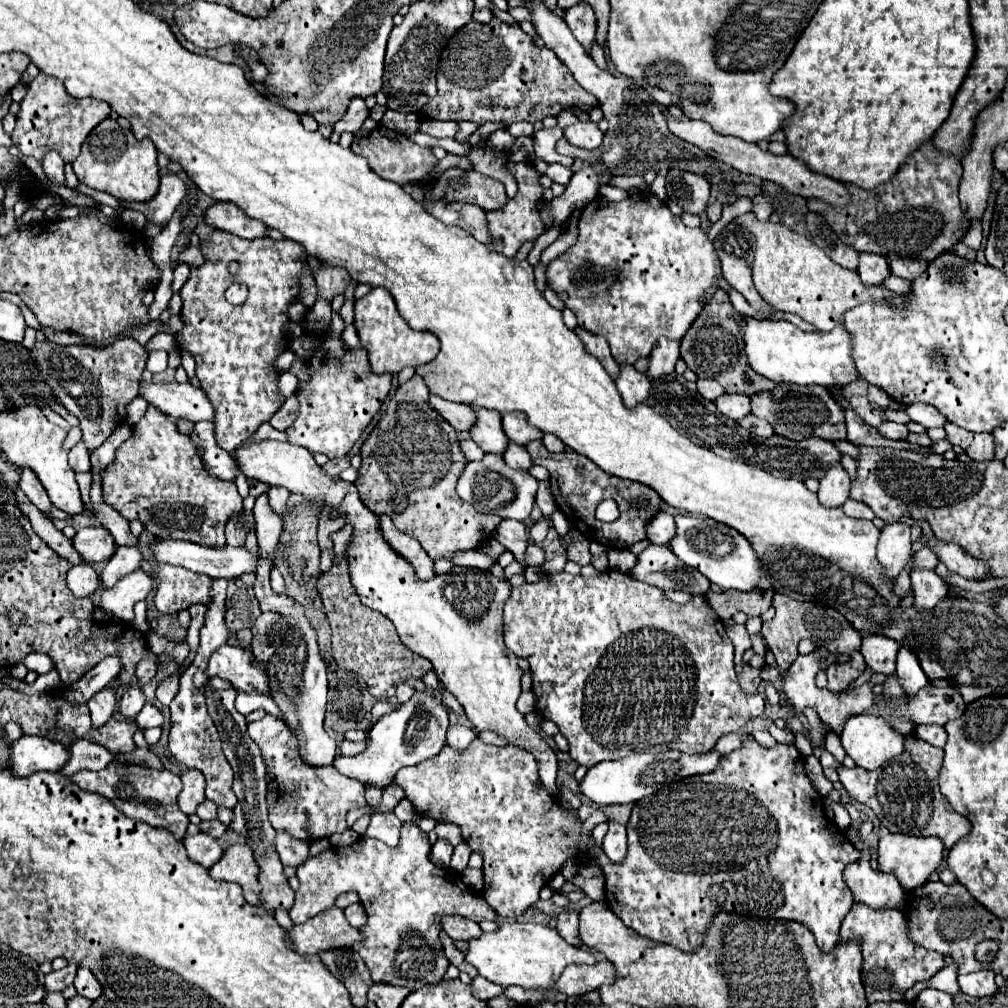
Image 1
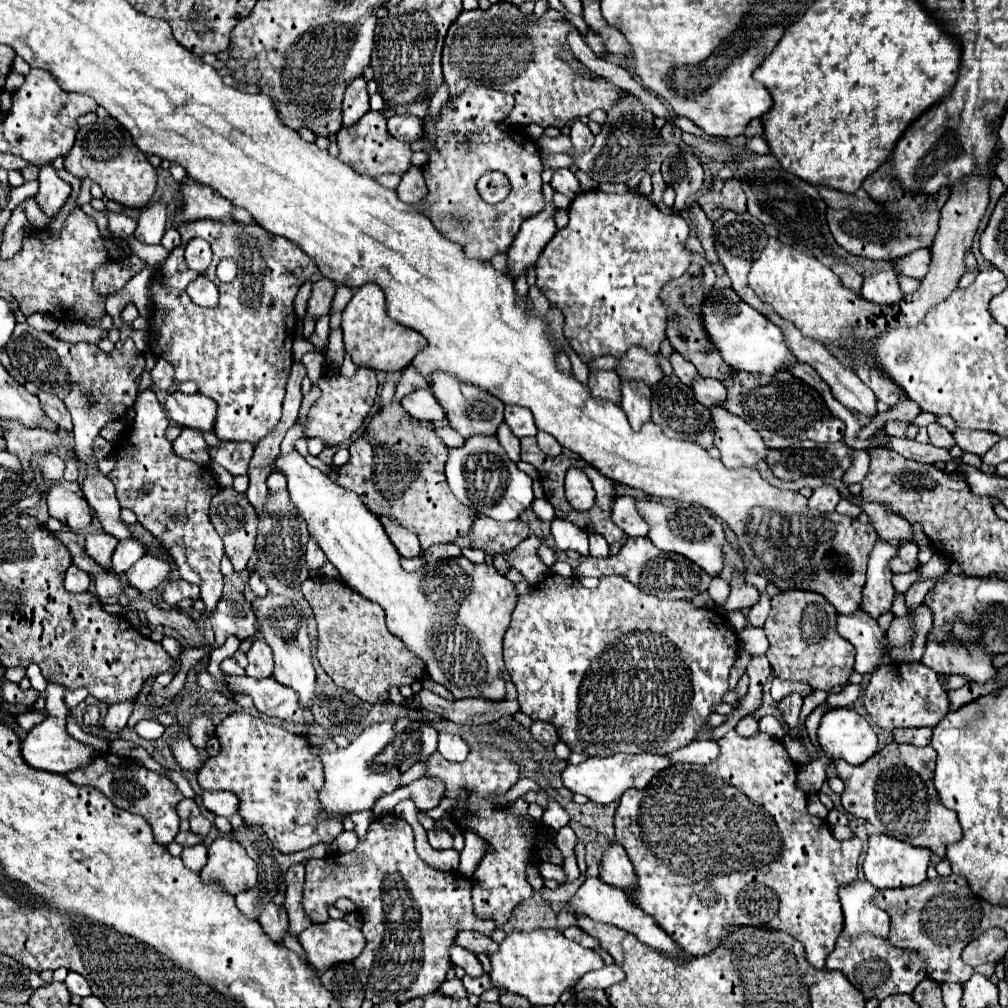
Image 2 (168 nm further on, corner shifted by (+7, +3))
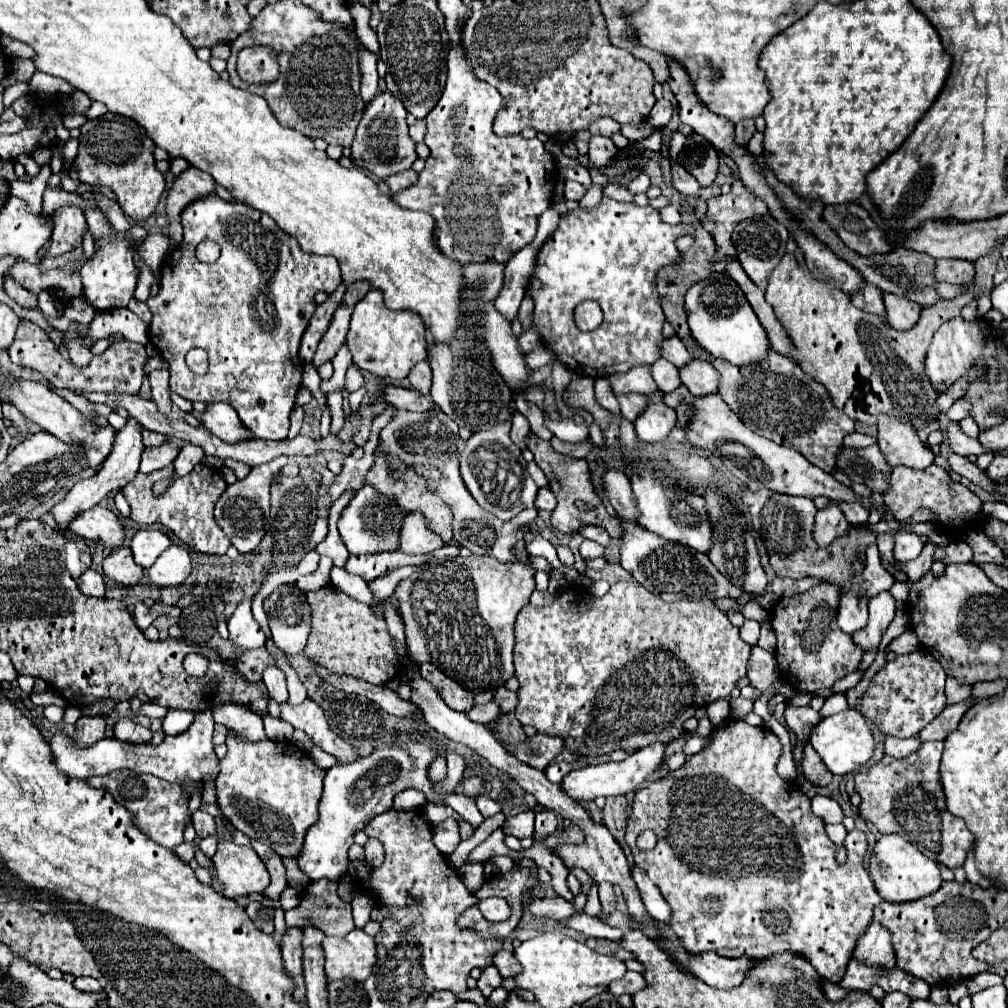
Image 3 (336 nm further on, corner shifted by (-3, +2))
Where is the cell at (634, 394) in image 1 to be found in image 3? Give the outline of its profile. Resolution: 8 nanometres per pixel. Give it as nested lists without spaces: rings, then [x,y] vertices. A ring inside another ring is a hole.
[[[648,398],[646,410],[636,418],[634,428],[640,440],[644,442],[664,442],[668,432],[676,424],[676,414],[664,402],[652,402]]]

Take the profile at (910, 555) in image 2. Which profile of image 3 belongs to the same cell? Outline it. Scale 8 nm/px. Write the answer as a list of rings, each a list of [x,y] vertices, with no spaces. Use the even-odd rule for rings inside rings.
[[[898,532],[896,534],[896,548],[894,548],[894,558],[896,562],[908,562],[914,560],[922,552],[924,544],[916,534],[910,532]]]

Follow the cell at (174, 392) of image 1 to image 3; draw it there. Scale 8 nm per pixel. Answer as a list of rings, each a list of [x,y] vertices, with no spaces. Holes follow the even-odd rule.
[[[226,402],[208,404],[206,410],[202,412],[202,426],[224,442],[238,442],[242,438],[252,438],[250,430],[246,430],[240,418],[236,416],[236,410],[232,410],[232,406]]]

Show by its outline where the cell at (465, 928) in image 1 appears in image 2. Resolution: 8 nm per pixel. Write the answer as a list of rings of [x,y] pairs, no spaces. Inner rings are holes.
[[[460,931],[456,937],[456,945],[472,951],[474,955],[496,953],[496,949],[498,949],[498,943],[494,943],[490,937],[476,933],[476,931]]]

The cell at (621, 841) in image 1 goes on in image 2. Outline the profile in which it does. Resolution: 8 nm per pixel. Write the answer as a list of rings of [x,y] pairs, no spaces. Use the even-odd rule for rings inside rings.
[[[610,843],[610,847],[606,849],[606,855],[602,859],[600,877],[604,883],[624,889],[626,893],[634,893],[638,885],[636,871],[632,869],[632,861],[628,859],[624,847],[618,843]]]

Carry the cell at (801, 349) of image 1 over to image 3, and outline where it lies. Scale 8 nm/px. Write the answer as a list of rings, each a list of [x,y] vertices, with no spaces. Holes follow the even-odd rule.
[[[714,272],[710,278],[706,278],[706,282],[694,284],[694,288],[690,288],[690,292],[686,294],[684,306],[688,310],[688,324],[694,340],[714,358],[728,360],[734,366],[760,364],[768,358],[768,334],[762,328],[752,306],[748,304],[746,296],[742,294],[740,286],[726,274]]]

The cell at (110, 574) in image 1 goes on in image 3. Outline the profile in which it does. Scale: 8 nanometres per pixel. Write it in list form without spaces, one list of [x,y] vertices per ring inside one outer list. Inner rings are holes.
[[[138,530],[130,544],[134,562],[146,570],[170,544],[170,538],[160,530]]]

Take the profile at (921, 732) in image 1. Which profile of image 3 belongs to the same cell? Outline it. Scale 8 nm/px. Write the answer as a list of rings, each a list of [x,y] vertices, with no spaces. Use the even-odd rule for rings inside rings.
[[[886,736],[886,742],[884,742],[886,754],[888,756],[894,756],[894,758],[906,758],[912,752],[916,752],[920,746],[922,746],[922,740],[918,736],[912,736],[912,738]]]

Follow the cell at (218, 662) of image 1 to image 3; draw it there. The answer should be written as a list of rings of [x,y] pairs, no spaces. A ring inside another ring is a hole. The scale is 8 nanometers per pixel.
[[[306,698],[306,702],[302,702],[298,706],[292,706],[290,702],[282,702],[280,718],[284,722],[292,724],[294,728],[304,730],[314,740],[316,746],[320,746],[324,752],[336,756],[338,762],[352,762],[354,758],[358,758],[358,754],[352,750],[352,746],[346,744],[340,736],[336,736],[330,730],[322,708],[312,698]]]

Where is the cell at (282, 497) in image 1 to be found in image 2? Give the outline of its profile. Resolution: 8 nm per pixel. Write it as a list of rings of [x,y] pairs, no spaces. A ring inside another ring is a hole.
[[[272,471],[272,475],[268,477],[268,489],[270,491],[278,491],[278,489],[286,489],[286,477],[280,471]]]

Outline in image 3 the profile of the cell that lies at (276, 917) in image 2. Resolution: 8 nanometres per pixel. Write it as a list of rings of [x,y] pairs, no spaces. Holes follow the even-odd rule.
[[[290,926],[282,936],[282,958],[288,974],[292,974],[296,986],[294,998],[304,998],[304,982],[302,982],[302,928]]]

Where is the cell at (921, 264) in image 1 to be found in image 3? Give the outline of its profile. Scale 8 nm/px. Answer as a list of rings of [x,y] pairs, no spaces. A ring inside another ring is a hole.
[[[936,260],[934,278],[938,282],[950,282],[950,284],[964,284],[974,278],[974,264],[968,260]]]

